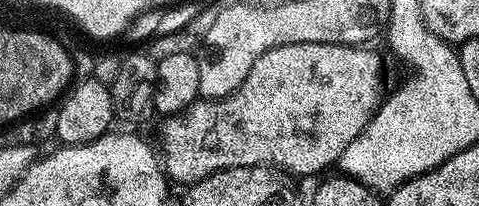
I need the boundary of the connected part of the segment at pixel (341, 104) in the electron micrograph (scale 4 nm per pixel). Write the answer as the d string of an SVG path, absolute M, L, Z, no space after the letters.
M306 42L305 44L291 44L290 46L278 46L266 50L266 54L262 54L254 62L254 66L250 66L250 74L246 74L246 78L242 82L242 86L238 86L238 90L234 90L226 98L221 100L205 100L197 99L195 104L188 107L188 111L179 112L177 116L167 117L164 123L164 142L166 144L166 172L173 181L176 180L183 186L191 186L197 184L202 178L206 178L215 172L221 172L227 168L262 168L271 166L285 174L296 176L312 176L315 172L324 174L329 171L331 164L335 165L342 158L342 154L346 150L346 146L350 146L350 142L354 142L354 138L358 138L358 134L362 134L362 130L376 113L376 109L382 103L382 92L380 96L380 56L376 52L371 52L371 47L357 46L355 44L315 44L314 42Z

